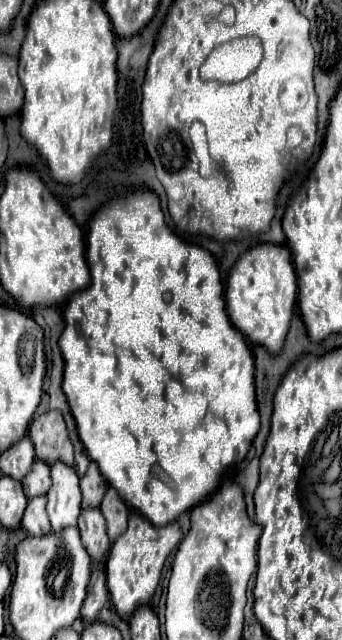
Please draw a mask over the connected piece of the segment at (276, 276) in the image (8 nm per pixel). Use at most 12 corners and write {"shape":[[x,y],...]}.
{"shape":[[260,244],[228,274],[226,310],[280,354],[296,306],[284,244]]}

